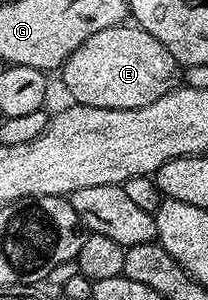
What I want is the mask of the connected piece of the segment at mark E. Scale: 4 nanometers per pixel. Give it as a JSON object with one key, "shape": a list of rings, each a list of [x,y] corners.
{"shape":[[[123,22],[115,28],[100,30],[100,34],[92,34],[62,65],[60,80],[71,91],[74,103],[97,108],[139,108],[179,87],[178,60],[152,34],[128,25]]]}

